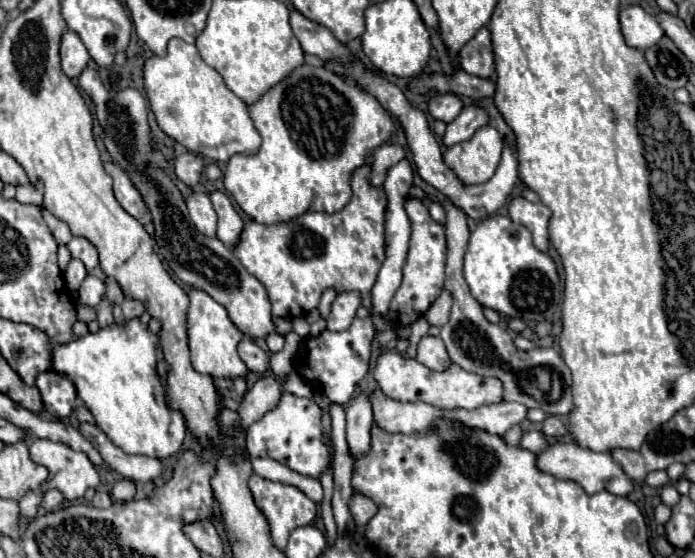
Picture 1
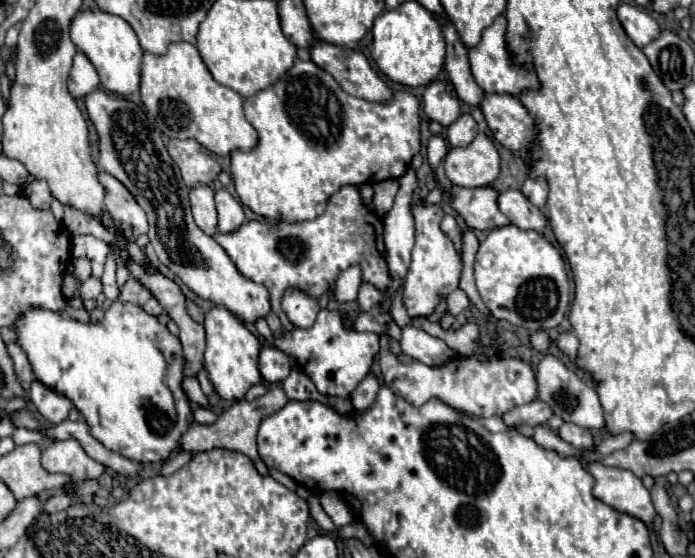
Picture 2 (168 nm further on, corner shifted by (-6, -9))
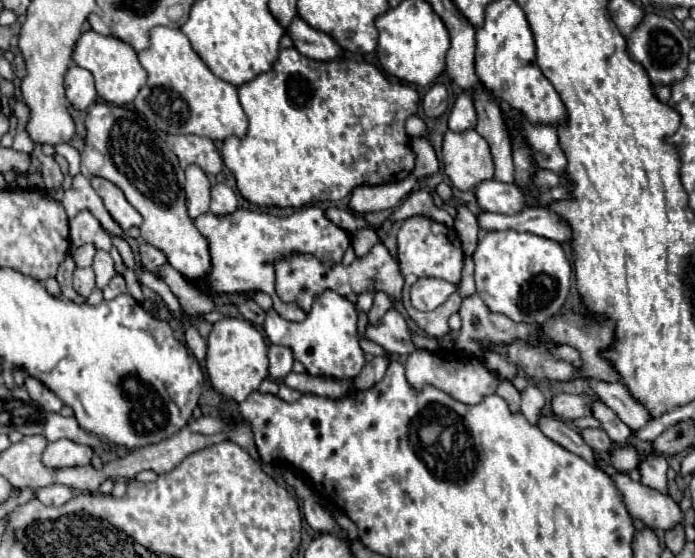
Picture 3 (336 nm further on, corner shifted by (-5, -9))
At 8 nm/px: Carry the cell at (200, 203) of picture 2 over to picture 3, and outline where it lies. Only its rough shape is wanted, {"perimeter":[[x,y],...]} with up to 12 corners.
{"perimeter":[[197,165],[187,167],[189,217],[209,211],[211,181]]}

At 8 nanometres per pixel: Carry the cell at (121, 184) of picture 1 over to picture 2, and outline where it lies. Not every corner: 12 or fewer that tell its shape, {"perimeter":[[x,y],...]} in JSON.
{"perimeter":[[104,171],[104,205],[124,235],[136,241],[148,231],[146,213],[126,187]]}

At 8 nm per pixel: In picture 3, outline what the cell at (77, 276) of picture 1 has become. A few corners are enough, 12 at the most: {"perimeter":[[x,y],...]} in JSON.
{"perimeter":[[81,245],[71,253],[77,267],[91,267],[93,245]]}

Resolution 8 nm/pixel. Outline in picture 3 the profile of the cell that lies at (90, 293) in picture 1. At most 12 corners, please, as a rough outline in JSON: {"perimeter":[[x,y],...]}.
{"perimeter":[[91,267],[75,269],[73,287],[89,297],[95,289]]}

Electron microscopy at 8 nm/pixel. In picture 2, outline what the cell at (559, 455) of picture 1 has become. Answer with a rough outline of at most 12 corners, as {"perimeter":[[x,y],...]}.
{"perimeter":[[602,463],[586,467],[594,497],[650,525],[652,497],[632,473]]}

